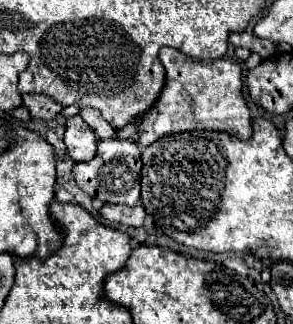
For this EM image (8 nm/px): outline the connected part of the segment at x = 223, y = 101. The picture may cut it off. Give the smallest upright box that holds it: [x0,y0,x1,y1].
[133,47,251,149]

